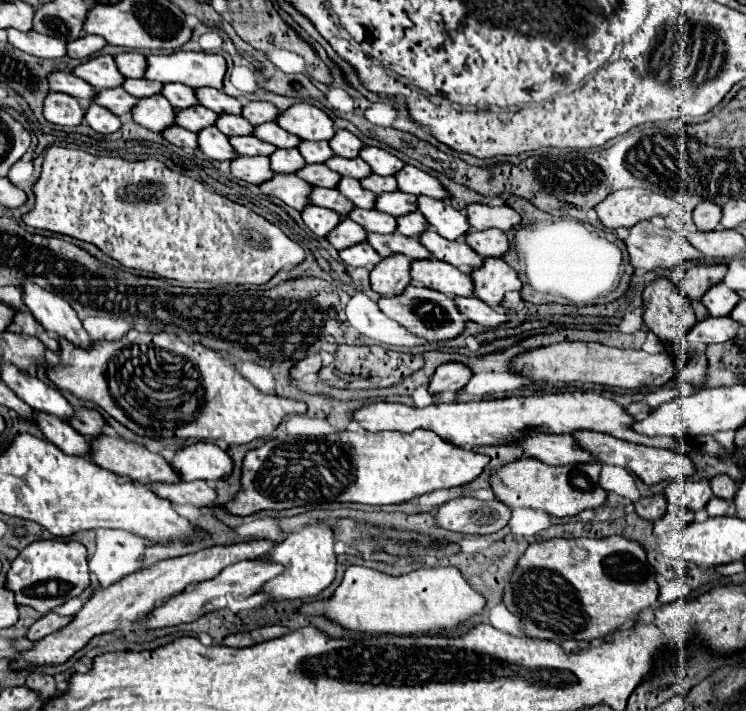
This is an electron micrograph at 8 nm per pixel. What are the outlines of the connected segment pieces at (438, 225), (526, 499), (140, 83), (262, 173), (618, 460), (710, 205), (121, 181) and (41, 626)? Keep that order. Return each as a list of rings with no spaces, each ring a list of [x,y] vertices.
[[[418,196],[416,204],[428,224],[434,226],[436,232],[448,240],[458,240],[470,230],[466,216],[460,210],[454,210],[446,200]]]
[[[520,458],[502,466],[490,476],[490,486],[500,502],[508,508],[532,508],[544,510],[552,516],[576,516],[586,508],[600,508],[606,502],[608,492],[600,486],[600,462],[572,464],[572,466],[548,466],[536,458]]]
[[[126,78],[122,82],[122,88],[136,96],[136,98],[142,98],[142,96],[152,96],[152,94],[160,94],[160,82],[152,82],[152,80],[144,80],[144,78]]]
[[[236,156],[230,160],[230,174],[252,184],[260,184],[272,176],[266,156]]]
[[[576,430],[572,434],[572,438],[576,440],[576,444],[588,452],[594,454],[594,458],[598,458],[602,464],[614,464],[614,466],[622,466],[630,472],[634,472],[636,476],[640,476],[646,484],[658,484],[662,480],[686,480],[694,474],[694,466],[690,462],[690,458],[682,452],[676,450],[668,450],[668,448],[654,448],[654,446],[642,446],[642,444],[634,444],[634,442],[626,442],[620,438],[614,438],[610,434],[600,434],[594,430]]]
[[[702,202],[694,208],[694,224],[698,226],[698,230],[714,230],[720,224],[722,218],[722,208],[714,202]]]
[[[50,146],[44,154],[42,176],[34,184],[36,204],[22,220],[24,224],[54,232],[64,222],[64,234],[96,244],[104,254],[126,268],[154,272],[164,278],[176,278],[184,284],[212,282],[222,284],[264,284],[278,270],[290,270],[304,260],[304,250],[290,240],[278,226],[258,216],[250,208],[236,204],[204,184],[172,172],[158,160],[128,162],[112,156],[92,156],[82,150]]]
[[[48,612],[48,614],[44,614],[40,620],[36,620],[30,628],[28,628],[28,638],[30,640],[40,640],[40,638],[44,638],[44,636],[48,636],[48,634],[52,634],[52,632],[58,632],[58,630],[62,630],[64,626],[68,626],[70,622],[72,622],[72,618],[74,616],[60,616],[60,614],[56,614],[56,612]]]

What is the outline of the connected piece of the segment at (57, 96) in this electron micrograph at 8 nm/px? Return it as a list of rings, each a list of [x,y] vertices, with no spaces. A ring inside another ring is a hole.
[[[48,92],[44,98],[44,118],[58,126],[78,126],[84,118],[84,104],[62,92]]]

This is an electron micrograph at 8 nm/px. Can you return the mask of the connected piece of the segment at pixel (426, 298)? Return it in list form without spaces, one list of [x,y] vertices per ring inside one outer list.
[[[406,286],[402,294],[396,294],[392,298],[382,296],[378,300],[378,308],[392,320],[396,320],[400,326],[404,326],[408,332],[432,342],[432,340],[446,340],[446,338],[454,338],[462,332],[464,328],[464,318],[460,316],[460,312],[456,310],[456,304],[452,302],[452,298],[448,298],[442,292],[424,288],[424,286]]]

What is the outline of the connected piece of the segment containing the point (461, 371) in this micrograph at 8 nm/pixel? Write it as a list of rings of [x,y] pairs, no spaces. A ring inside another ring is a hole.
[[[446,362],[446,364],[440,364],[430,380],[430,394],[440,394],[444,390],[450,390],[450,392],[458,392],[462,390],[468,380],[474,376],[474,372],[462,364],[462,362]]]

